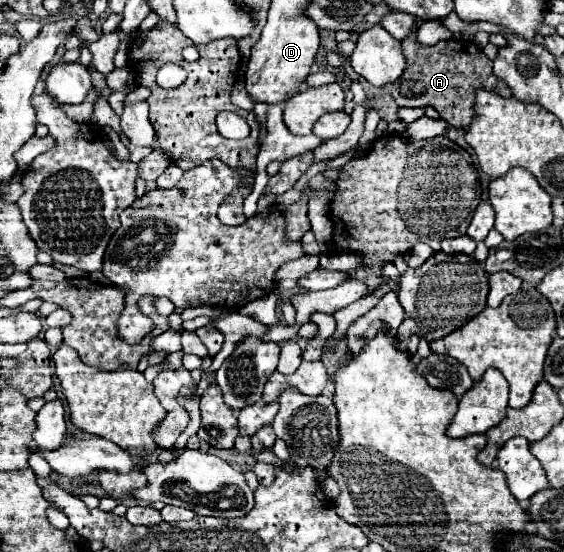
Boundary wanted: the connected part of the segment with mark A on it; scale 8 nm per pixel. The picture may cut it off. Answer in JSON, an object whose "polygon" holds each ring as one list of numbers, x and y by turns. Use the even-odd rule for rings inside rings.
{"polygon":[[410,35,402,41,408,69,390,87,390,93,400,107,434,107,446,123,454,125,456,129,466,129,474,115,474,91,478,87,496,91,504,97,512,95,512,89,494,75,492,61,474,41,450,39,440,41,434,47,420,47,416,51,414,45,416,35]]}

